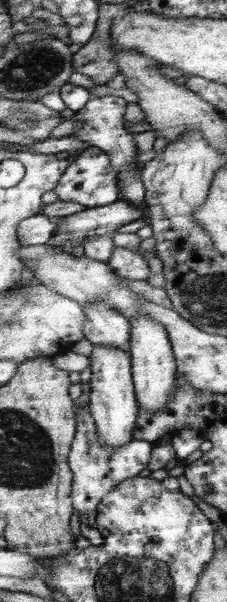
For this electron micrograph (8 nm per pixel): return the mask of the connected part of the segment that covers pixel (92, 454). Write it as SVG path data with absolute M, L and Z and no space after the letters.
M89 405L77 409L78 431L72 440L72 452L69 454L69 465L72 466L74 474L72 480L72 503L73 508L80 514L80 534L89 539L93 545L102 543L100 529L96 526L96 514L100 502L119 483L137 476L141 470L148 468L149 460L152 457L154 444L146 440L133 438L125 448L107 448L101 444L100 433Z

